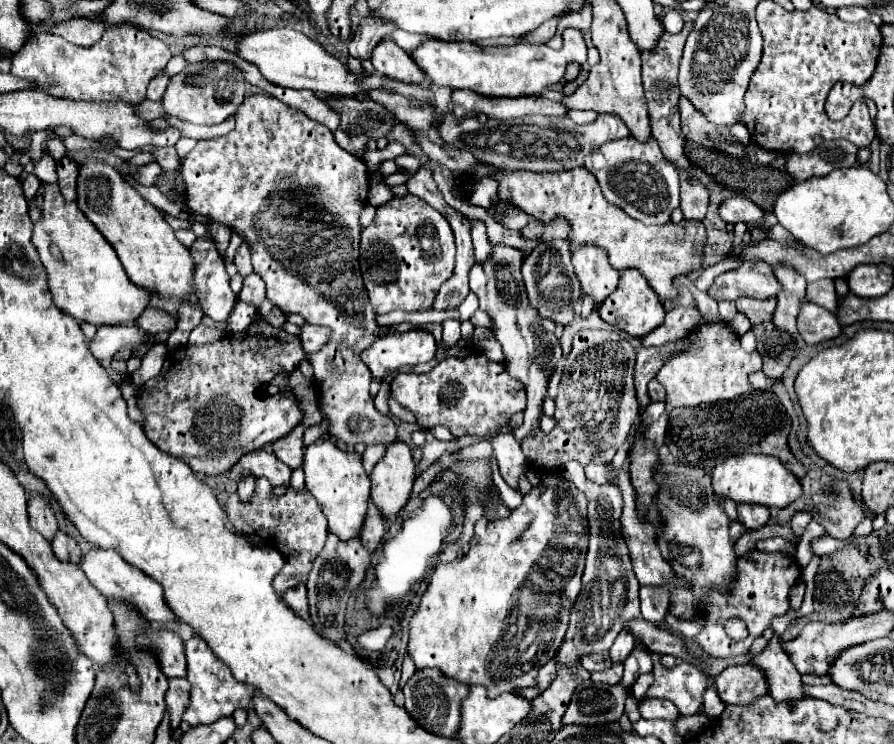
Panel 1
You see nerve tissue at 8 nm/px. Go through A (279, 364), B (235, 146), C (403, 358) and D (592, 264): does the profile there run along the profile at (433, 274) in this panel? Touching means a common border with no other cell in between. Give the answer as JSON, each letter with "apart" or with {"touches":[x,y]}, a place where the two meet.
{"A":"apart","B":{"touches":[361,275]},"C":"apart","D":"apart"}

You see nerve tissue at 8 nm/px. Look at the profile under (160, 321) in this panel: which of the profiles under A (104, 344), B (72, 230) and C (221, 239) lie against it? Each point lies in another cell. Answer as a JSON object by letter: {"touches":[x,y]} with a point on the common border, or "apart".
{"A":{"touches":[143,329]},"B":{"touches":[141,314]},"C":"apart"}

